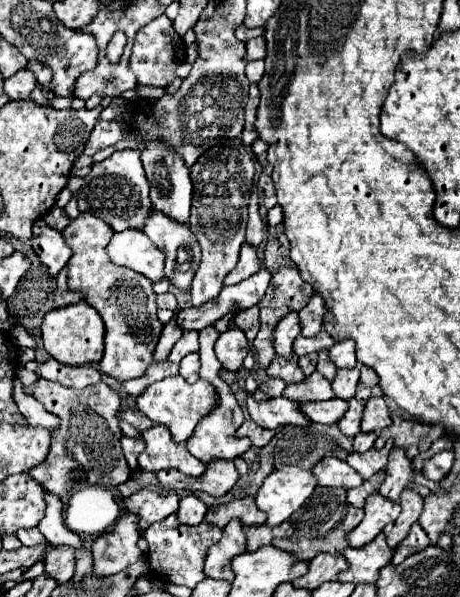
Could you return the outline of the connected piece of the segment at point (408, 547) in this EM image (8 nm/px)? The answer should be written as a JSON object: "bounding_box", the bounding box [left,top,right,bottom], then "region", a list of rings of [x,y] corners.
{"bounding_box":[392,523,430,565],"region":[[[414,523],[410,535],[408,535],[400,545],[398,545],[398,549],[394,549],[392,563],[398,565],[398,563],[402,563],[402,559],[406,559],[408,555],[414,555],[414,553],[422,551],[422,549],[426,549],[428,545],[430,545],[428,535],[426,535],[424,529],[420,527],[420,523]]]}

